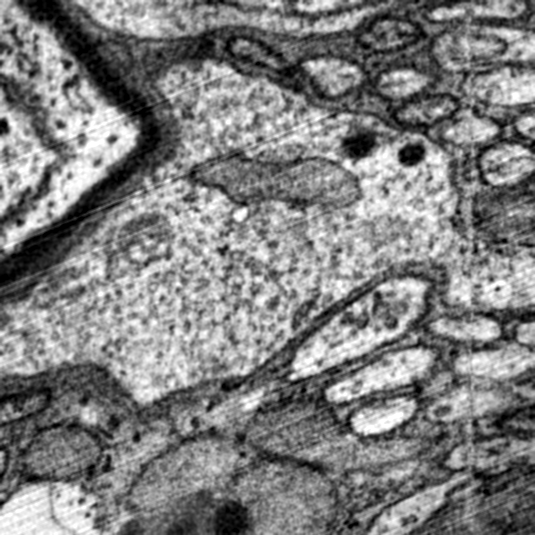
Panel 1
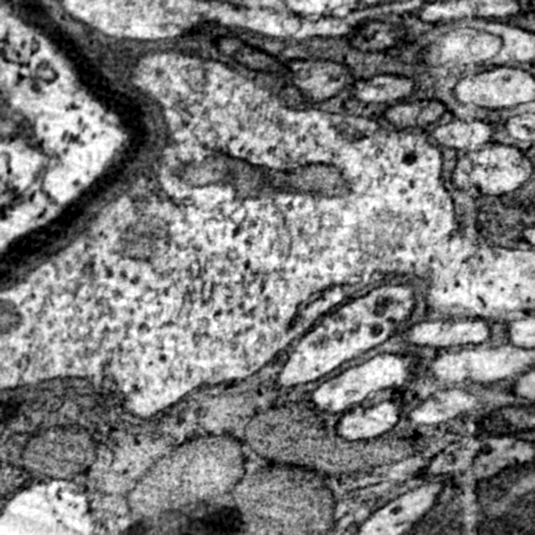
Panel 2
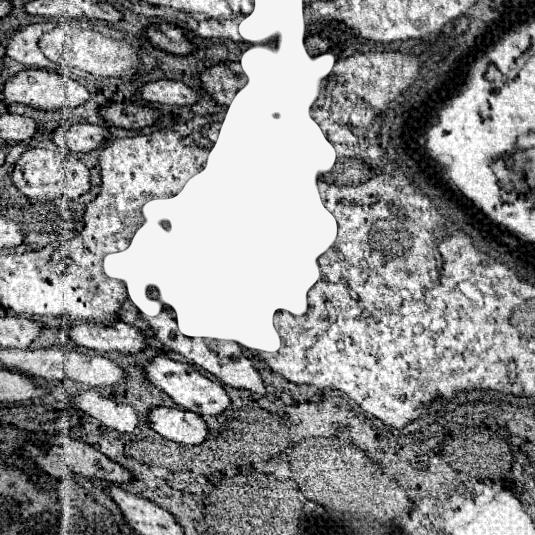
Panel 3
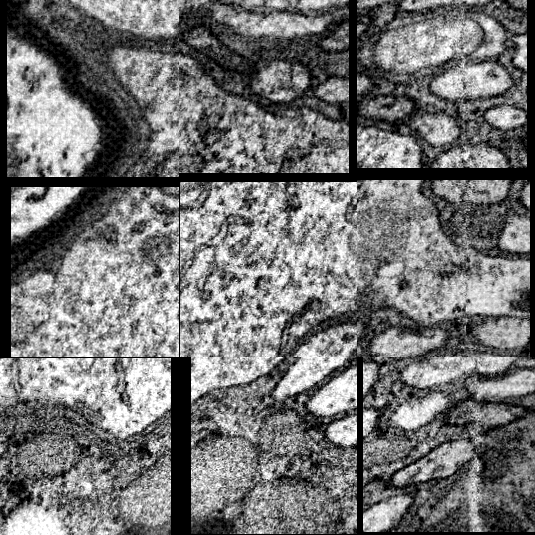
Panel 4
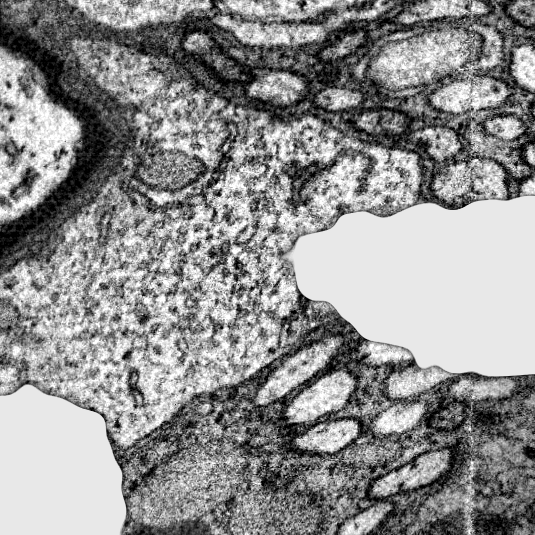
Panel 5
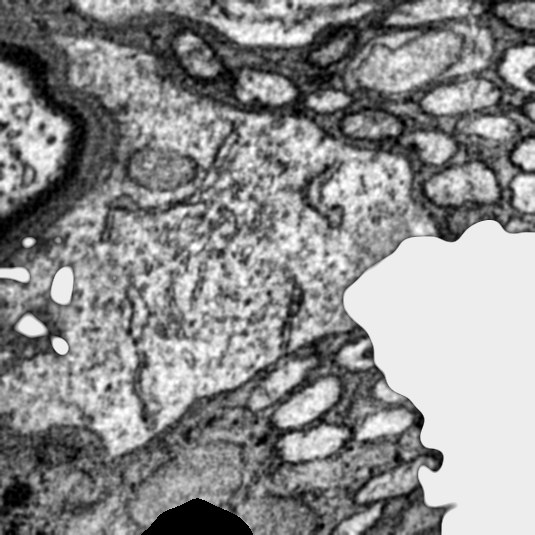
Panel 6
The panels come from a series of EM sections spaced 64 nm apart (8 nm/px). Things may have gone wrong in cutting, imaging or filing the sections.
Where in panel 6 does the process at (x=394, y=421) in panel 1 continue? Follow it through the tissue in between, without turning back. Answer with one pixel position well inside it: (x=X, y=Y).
(x=322, y=441)

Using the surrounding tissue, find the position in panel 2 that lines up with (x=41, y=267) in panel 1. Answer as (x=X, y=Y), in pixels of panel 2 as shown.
(x=41, y=267)

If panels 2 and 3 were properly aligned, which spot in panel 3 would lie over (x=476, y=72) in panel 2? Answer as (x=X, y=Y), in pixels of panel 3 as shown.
(x=58, y=72)

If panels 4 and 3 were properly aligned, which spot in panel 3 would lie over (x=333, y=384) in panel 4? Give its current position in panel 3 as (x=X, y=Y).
(x=213, y=385)

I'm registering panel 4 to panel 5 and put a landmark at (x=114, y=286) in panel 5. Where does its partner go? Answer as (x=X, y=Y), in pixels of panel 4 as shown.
(x=125, y=294)

